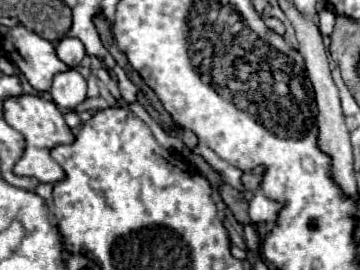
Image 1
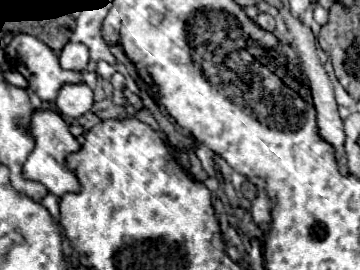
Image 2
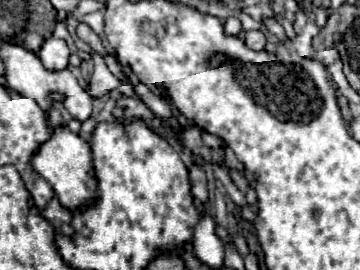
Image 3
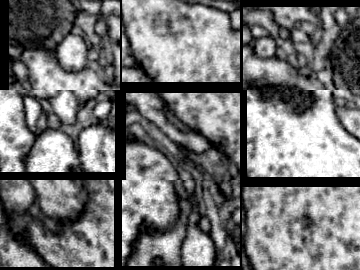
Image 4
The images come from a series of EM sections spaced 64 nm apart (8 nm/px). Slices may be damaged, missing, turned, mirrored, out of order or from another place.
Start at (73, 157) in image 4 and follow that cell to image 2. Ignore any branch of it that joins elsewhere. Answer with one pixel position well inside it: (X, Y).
(47, 164)

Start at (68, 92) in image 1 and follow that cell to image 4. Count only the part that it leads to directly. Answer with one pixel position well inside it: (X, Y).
(65, 106)

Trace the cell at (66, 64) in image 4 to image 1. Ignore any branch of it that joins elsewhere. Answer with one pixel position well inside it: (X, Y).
(71, 51)

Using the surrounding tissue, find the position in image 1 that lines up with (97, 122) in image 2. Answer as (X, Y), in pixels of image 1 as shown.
(91, 116)

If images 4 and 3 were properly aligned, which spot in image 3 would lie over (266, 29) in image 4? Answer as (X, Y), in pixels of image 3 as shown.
(253, 25)

